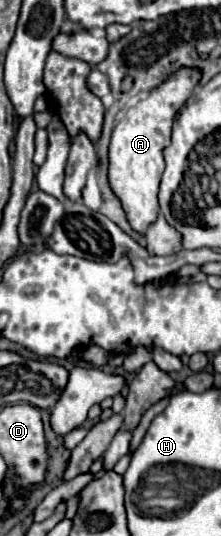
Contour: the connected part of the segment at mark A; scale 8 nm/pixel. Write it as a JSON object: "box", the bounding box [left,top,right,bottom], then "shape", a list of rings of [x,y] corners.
{"box":[109,68,203,232],"shape":[[[179,68],[159,86],[155,86],[149,96],[137,100],[131,108],[127,108],[125,116],[113,130],[109,144],[109,182],[113,192],[119,196],[123,210],[127,212],[129,224],[137,232],[145,232],[145,228],[157,218],[157,192],[165,168],[163,150],[171,144],[171,128],[177,110],[193,94],[195,86],[201,82],[201,76],[203,74],[199,68]]]}

